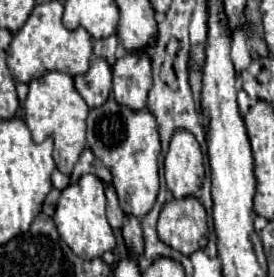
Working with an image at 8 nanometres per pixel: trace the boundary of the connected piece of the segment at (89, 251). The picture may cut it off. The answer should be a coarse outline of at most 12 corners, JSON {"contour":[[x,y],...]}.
{"contour":[[83,175],[53,215],[81,259],[115,249],[103,181]]}

